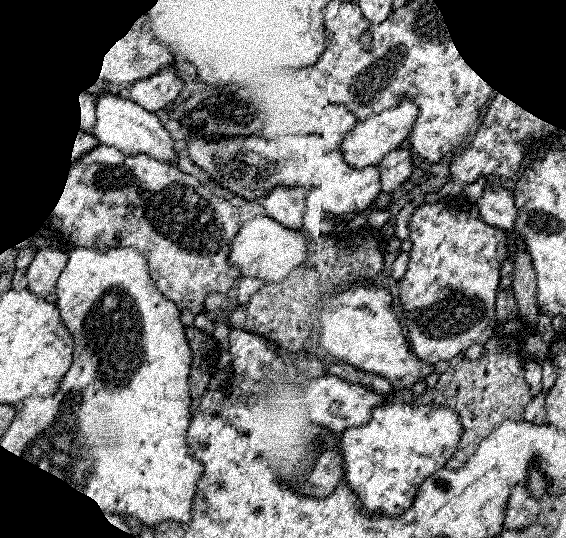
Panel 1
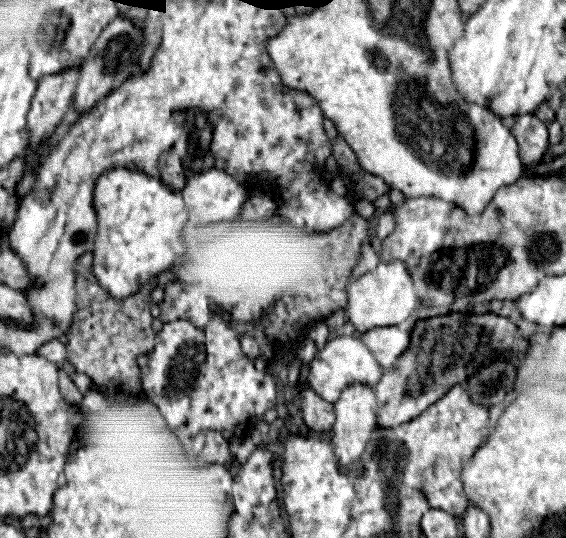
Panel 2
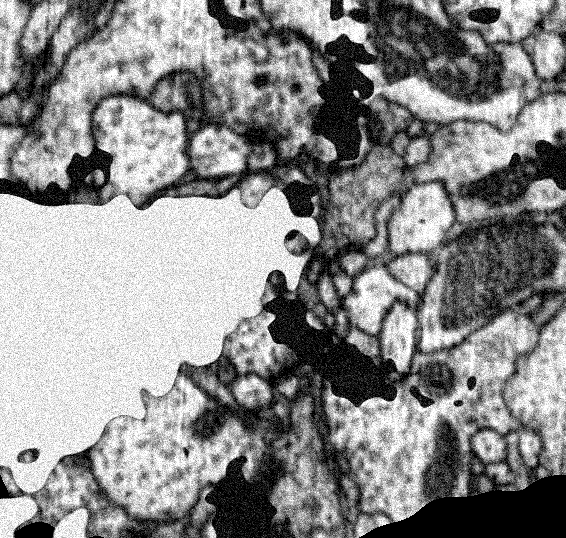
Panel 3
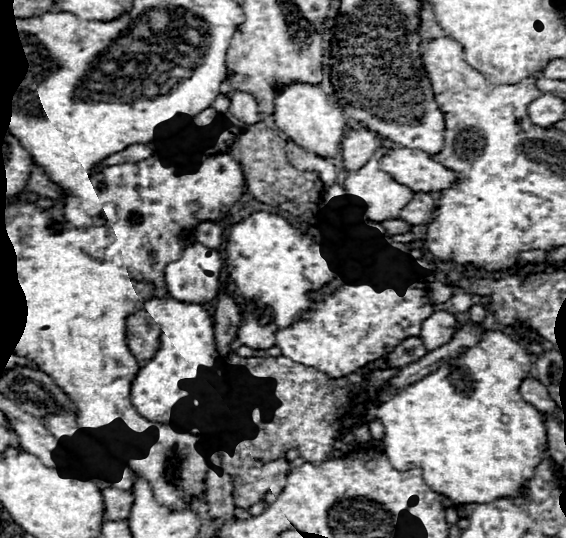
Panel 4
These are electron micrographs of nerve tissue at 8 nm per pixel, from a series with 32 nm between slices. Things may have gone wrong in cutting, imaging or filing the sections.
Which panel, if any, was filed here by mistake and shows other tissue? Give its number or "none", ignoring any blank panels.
none

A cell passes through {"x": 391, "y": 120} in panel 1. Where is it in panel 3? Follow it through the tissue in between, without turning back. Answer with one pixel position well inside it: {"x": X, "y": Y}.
{"x": 401, "y": 329}

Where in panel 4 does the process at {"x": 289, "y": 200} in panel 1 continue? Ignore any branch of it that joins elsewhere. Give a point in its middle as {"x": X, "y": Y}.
{"x": 357, "y": 148}

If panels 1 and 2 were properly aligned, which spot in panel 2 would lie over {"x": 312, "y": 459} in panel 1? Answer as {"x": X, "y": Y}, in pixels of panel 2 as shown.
{"x": 190, "y": 141}

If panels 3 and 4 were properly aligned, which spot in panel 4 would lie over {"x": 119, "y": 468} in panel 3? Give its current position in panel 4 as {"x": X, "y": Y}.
{"x": 483, "y": 474}

